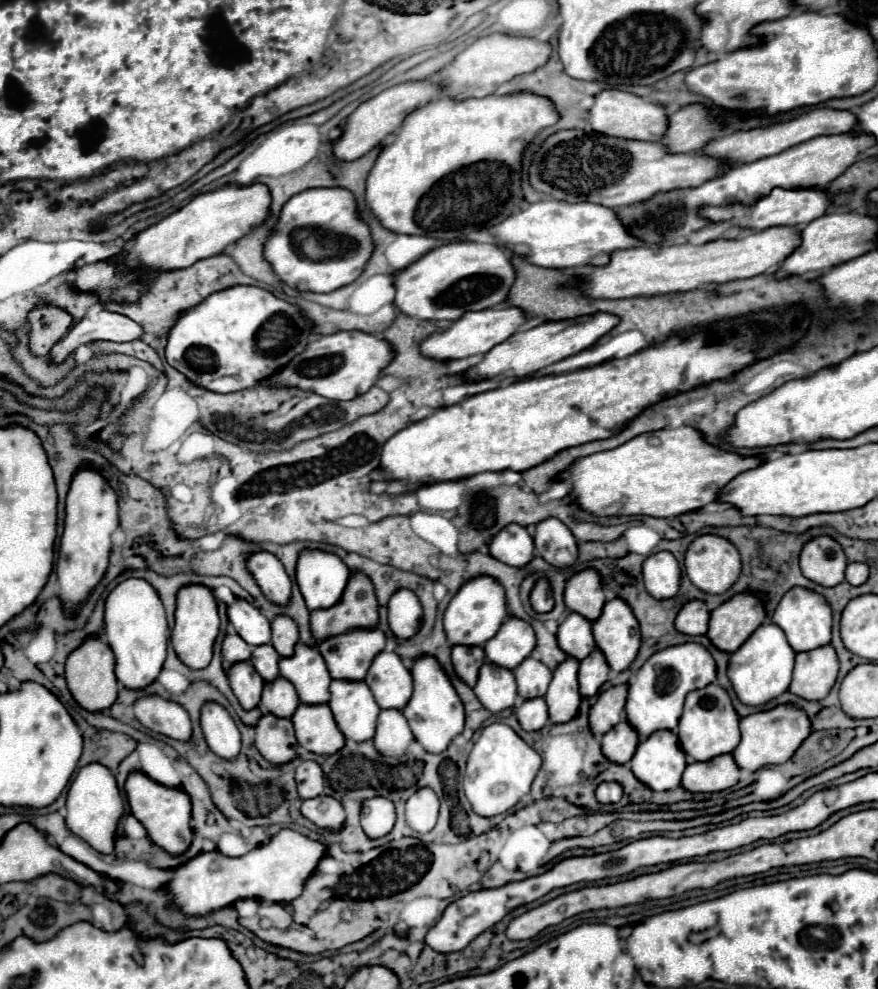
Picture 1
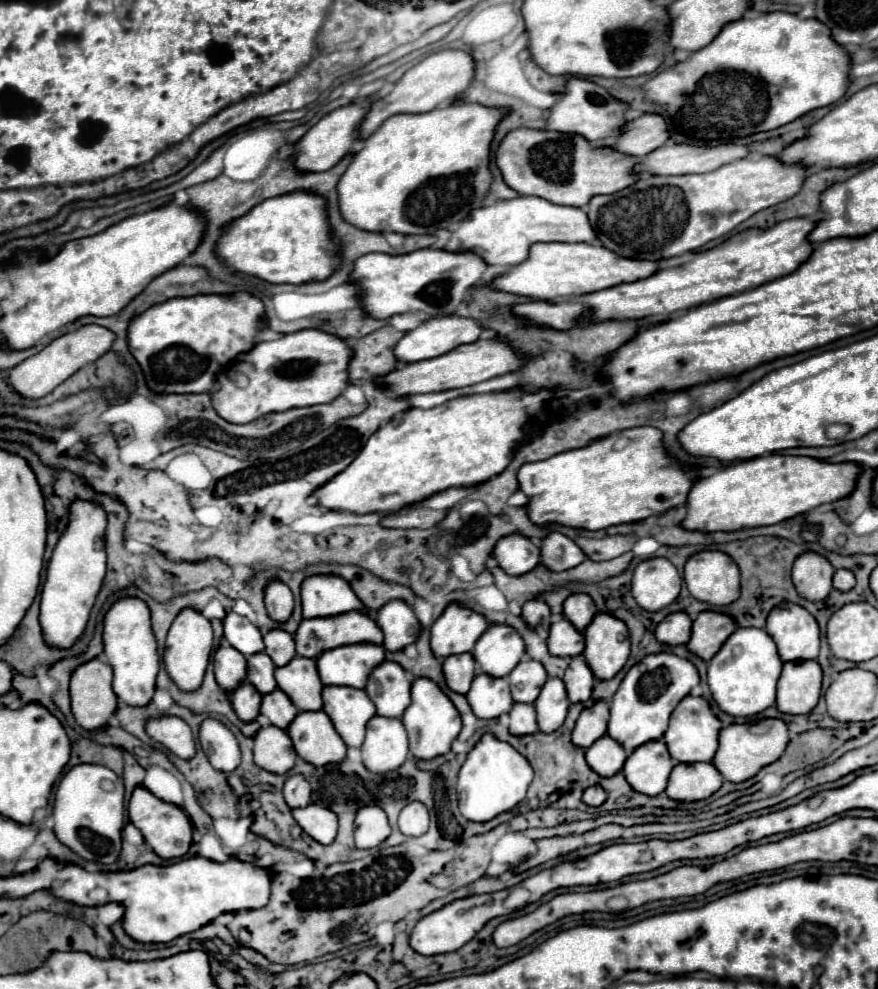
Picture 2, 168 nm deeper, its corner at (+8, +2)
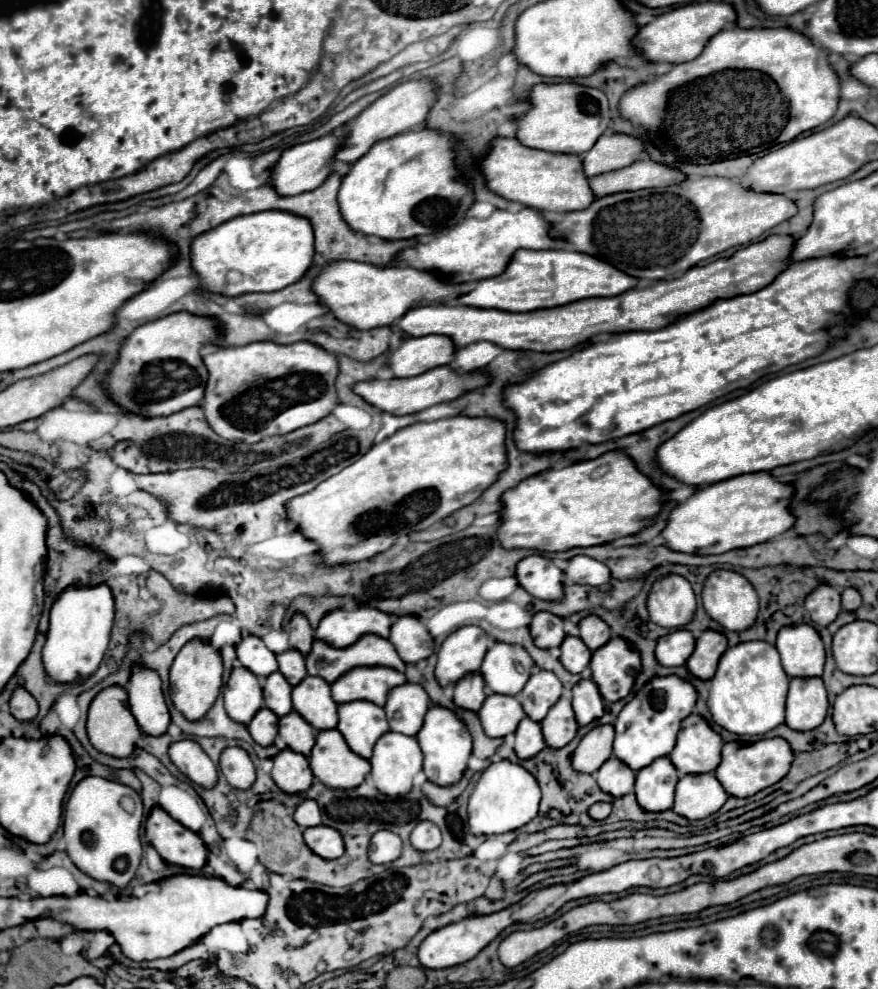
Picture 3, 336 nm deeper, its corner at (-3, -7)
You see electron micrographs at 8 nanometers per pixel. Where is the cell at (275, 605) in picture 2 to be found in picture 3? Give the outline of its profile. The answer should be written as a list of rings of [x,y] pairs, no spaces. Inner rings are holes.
[[[295,613],[289,621],[289,627],[291,627],[289,629],[291,647],[301,651],[303,655],[307,655],[309,649],[311,649],[311,643],[313,643],[313,629],[311,629],[307,617],[301,615],[301,613]]]

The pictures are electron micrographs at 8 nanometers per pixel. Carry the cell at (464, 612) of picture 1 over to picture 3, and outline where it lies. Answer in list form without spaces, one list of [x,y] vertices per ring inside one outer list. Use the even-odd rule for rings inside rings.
[[[465,625],[453,631],[439,649],[435,667],[437,681],[445,685],[457,683],[463,675],[479,671],[491,641],[481,627]]]

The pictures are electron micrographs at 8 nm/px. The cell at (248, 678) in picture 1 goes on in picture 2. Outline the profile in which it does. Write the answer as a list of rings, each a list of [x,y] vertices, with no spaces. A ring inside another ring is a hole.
[[[244,682],[238,690],[234,690],[234,694],[230,694],[230,700],[242,722],[254,722],[258,718],[262,696],[248,682]]]

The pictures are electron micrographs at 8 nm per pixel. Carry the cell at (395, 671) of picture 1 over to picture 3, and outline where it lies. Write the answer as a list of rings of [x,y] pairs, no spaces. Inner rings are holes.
[[[407,681],[401,687],[393,687],[385,703],[389,729],[411,737],[417,735],[429,705],[431,699],[429,695],[425,695],[425,689],[421,685]]]

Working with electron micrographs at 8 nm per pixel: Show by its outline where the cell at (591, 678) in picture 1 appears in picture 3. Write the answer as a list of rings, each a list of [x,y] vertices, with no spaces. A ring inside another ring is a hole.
[[[581,679],[573,687],[573,711],[579,725],[587,725],[605,713],[603,697],[593,679]]]

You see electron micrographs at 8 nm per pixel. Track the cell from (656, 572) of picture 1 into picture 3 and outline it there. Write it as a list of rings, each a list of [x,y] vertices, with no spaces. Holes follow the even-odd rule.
[[[681,575],[659,577],[647,597],[651,621],[667,629],[681,629],[685,623],[689,623],[695,607],[697,597],[691,589],[691,583]]]

